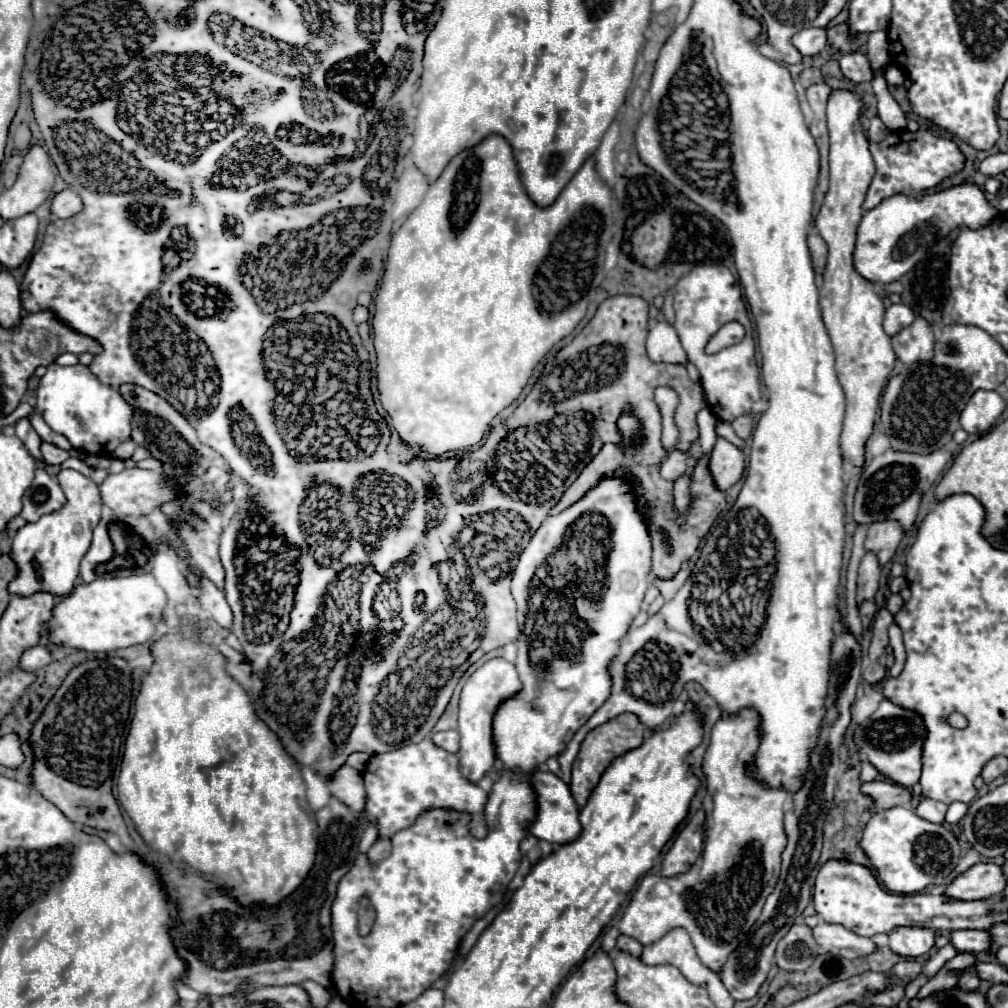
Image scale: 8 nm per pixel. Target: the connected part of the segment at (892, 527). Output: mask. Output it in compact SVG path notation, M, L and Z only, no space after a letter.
M884 519L870 525L864 547L866 551L874 551L878 555L880 565L886 565L894 557L902 537L904 537L902 525L894 519Z

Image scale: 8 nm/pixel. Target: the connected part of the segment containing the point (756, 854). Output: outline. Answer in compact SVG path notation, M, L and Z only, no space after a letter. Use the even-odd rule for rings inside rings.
M742 707L736 713L722 713L712 729L712 741L706 749L702 771L706 775L706 797L702 801L706 819L704 819L704 851L702 859L698 859L686 873L674 877L646 875L638 883L632 893L628 907L624 909L622 919L618 921L618 929L622 935L634 937L642 945L658 941L664 933L674 927L684 927L698 951L698 957L712 971L718 971L726 961L728 953L736 949L736 945L744 939L744 933L758 919L764 901L776 889L776 881L782 865L782 851L786 849L788 835L784 831L784 801L788 797L786 789L768 787L764 781L746 775L746 767L756 763L756 753L762 741L762 717L754 707ZM656 883L666 883L670 887L668 897L658 897L654 887Z

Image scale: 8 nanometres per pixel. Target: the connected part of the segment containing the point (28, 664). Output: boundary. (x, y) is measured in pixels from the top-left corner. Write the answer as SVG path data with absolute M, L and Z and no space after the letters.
M34 647L34 649L24 651L24 655L20 659L20 667L22 669L38 669L38 667L48 665L50 661L52 661L52 657L46 647Z

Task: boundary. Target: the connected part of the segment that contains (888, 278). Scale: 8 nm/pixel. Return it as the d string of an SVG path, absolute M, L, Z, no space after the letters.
M960 185L960 187L952 187L934 195L924 195L922 199L916 197L904 197L904 195L896 195L896 197L888 197L884 199L876 209L870 209L864 213L860 225L858 225L858 239L856 239L856 247L854 247L854 269L868 281L872 283L892 283L896 279L900 279L902 275L906 275L924 255L926 251L936 243L936 239L946 237L952 229L960 229L960 227L970 227L970 229L980 229L984 225L988 225L988 221L992 221L992 217L996 217L996 209L986 201L984 193L980 187L976 185Z

